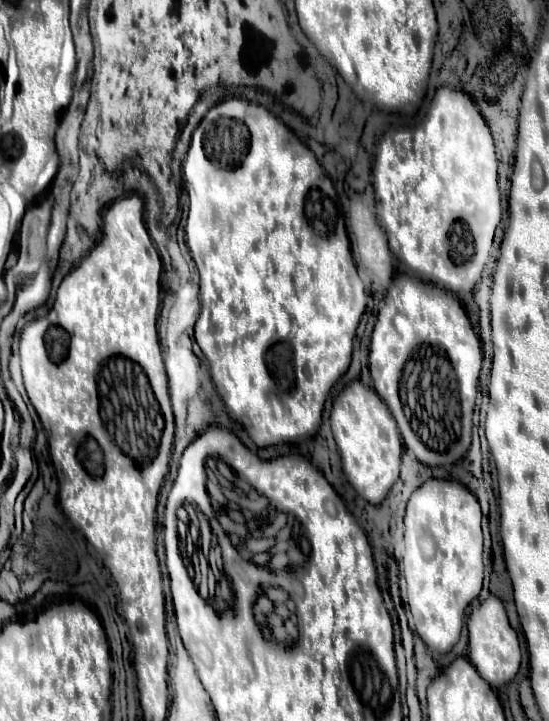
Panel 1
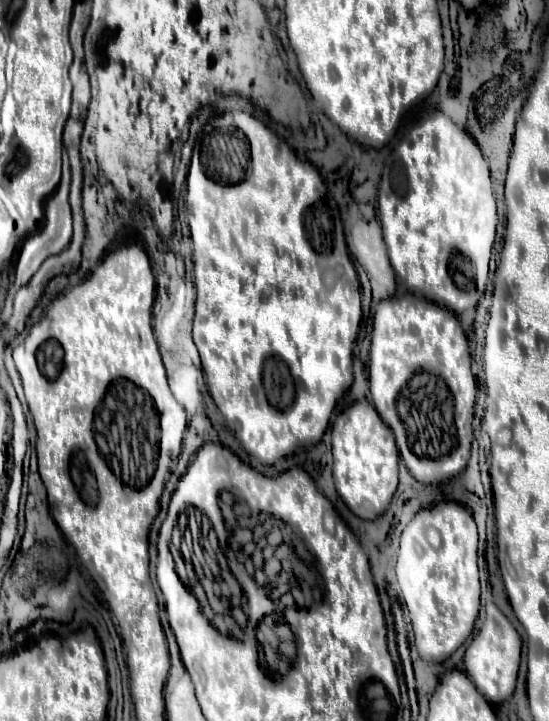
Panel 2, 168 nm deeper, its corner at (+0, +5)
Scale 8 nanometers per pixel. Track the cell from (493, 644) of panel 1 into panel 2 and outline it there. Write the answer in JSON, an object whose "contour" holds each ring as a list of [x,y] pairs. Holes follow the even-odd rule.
{"contour":[[[487,602],[485,622],[479,634],[473,638],[473,642],[465,650],[463,662],[467,676],[471,678],[471,682],[477,686],[477,690],[485,696],[489,704],[503,704],[505,700],[511,698],[517,682],[519,656],[521,656],[521,638],[517,630],[493,602]]]}

